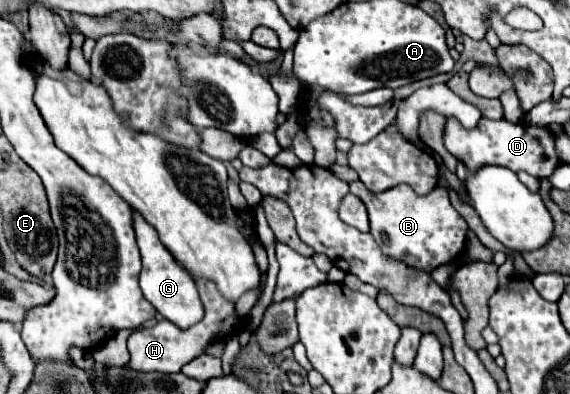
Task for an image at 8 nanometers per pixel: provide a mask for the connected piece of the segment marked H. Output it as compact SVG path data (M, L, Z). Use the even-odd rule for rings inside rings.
M197 281L197 289L199 289L199 295L201 295L201 301L203 301L203 307L205 307L205 317L197 323L197 325L193 325L193 327L189 327L189 329L179 329L179 327L175 327L173 323L169 323L167 319L165 321L159 321L155 327L151 327L151 329L135 329L133 333L131 333L131 337L129 337L129 343L127 343L127 347L129 347L129 355L131 355L131 359L129 359L129 363L125 365L127 369L135 369L135 371L139 371L139 373L153 373L153 371L157 371L157 373L177 373L177 371L181 371L181 367L185 365L185 363L189 363L191 359L195 359L195 357L199 357L199 355L203 355L203 351L205 351L205 347L207 347L207 343L213 339L213 337L217 337L217 335L231 335L231 333L235 333L237 329L239 329L239 325L241 325L241 319L237 319L237 315L235 315L235 309L233 309L233 303L229 303L227 299L223 299L221 295L219 295L219 291L215 289L215 285L213 285L213 281ZM235 315L235 327L227 327L227 321L231 319Z

